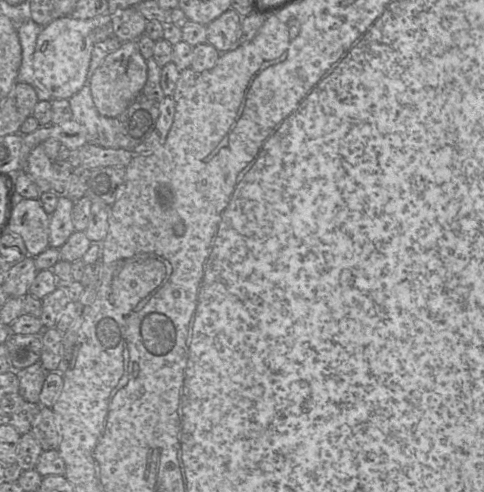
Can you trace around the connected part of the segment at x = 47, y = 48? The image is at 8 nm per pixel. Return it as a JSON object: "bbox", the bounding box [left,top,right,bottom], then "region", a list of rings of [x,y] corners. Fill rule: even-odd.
{"bbox":[33,16,98,100],"region":[[[64,16],[42,27],[36,42],[33,67],[38,87],[53,100],[68,100],[84,86],[94,48],[93,31],[97,25],[98,17],[79,20]]]}

